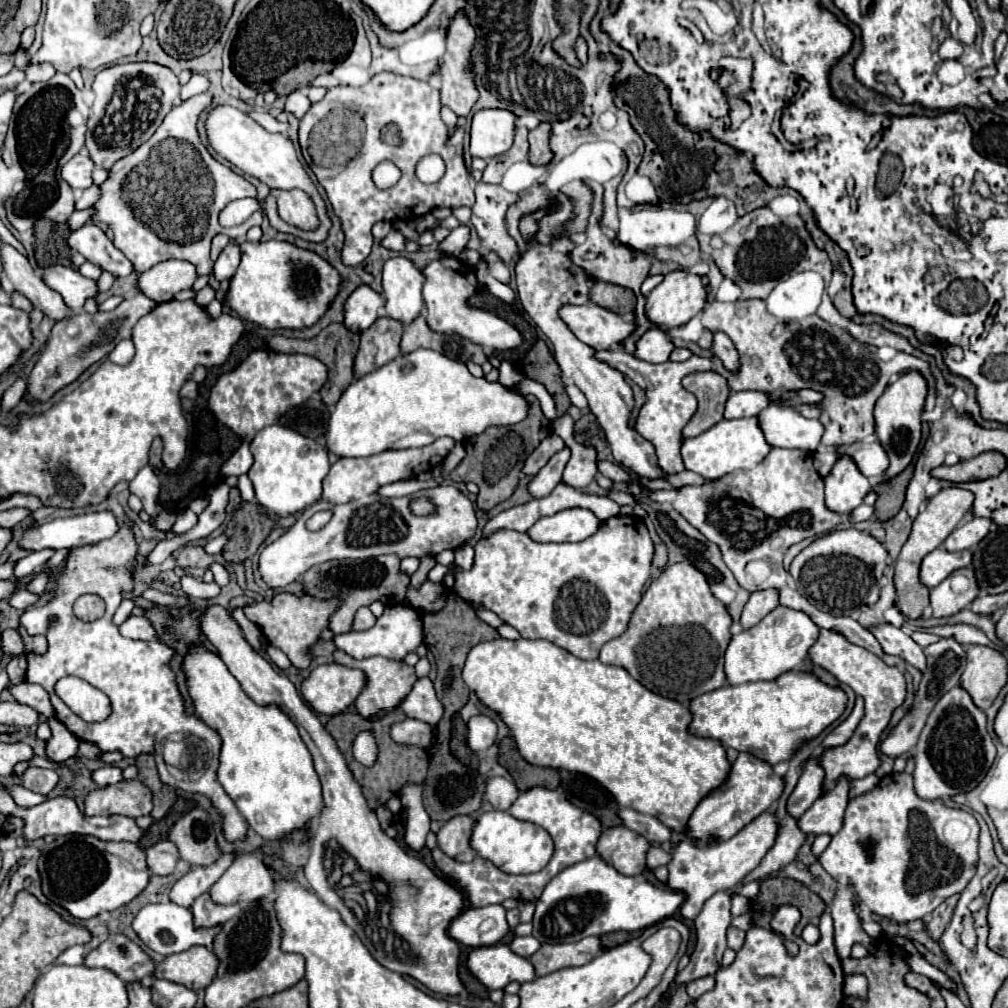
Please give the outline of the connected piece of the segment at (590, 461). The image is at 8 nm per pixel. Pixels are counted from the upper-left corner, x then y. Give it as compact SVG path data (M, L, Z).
M569 442L569 448L571 448L571 460L565 466L563 482L571 488L585 488L597 474L595 450L591 446L577 442Z

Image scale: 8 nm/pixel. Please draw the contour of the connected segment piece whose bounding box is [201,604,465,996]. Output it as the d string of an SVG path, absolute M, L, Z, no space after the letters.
M217 604L209 606L201 616L201 628L245 694L259 706L275 704L281 708L293 720L313 754L315 770L323 786L325 818L321 818L321 826L317 826L317 834L311 842L311 856L303 866L311 888L327 906L341 912L345 924L355 930L381 966L407 974L439 994L449 996L463 992L465 988L457 976L459 944L447 936L449 922L463 908L461 890L439 878L419 858L409 856L379 828L377 816L367 806L361 786L333 736L319 722L317 714L299 698L293 682L285 674L273 670L265 656L245 642L241 628L227 610Z

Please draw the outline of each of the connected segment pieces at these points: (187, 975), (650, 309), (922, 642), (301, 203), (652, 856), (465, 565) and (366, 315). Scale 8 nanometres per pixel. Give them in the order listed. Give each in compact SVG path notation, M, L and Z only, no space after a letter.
M191 946L189 950L165 956L163 962L155 964L153 978L183 984L191 990L201 990L213 980L213 970L217 970L217 958L209 954L209 948Z
M675 270L669 272L663 282L651 290L645 304L645 316L653 324L661 324L667 330L687 324L705 306L707 292L701 276Z
M915 630L915 632L911 634L911 638L913 638L921 648L925 648L925 646L929 646L929 644L933 644L933 642L939 642L939 636L929 634L929 632L921 632L921 630Z
M273 190L271 192L277 198L279 204L279 216L303 230L313 230L317 226L317 216L313 210L313 202L309 202L309 196L301 190Z
M651 846L649 852L647 852L647 868L657 868L657 866L663 866L671 860L671 854L661 850L659 846Z
M469 544L459 546L455 550L455 564L459 564L463 570L469 570L473 566L473 556L475 556L473 546L469 546Z
M369 286L357 288L345 304L345 326L351 332L367 330L377 320L377 312L383 304L385 300Z

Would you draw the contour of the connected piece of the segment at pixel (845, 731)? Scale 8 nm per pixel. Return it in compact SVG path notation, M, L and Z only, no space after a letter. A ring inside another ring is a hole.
M857 698L851 714L843 722L839 722L835 728L831 728L831 732L823 738L821 746L823 748L825 746L841 746L841 742L847 742L853 736L857 722L861 722L861 710L863 710L863 698Z

